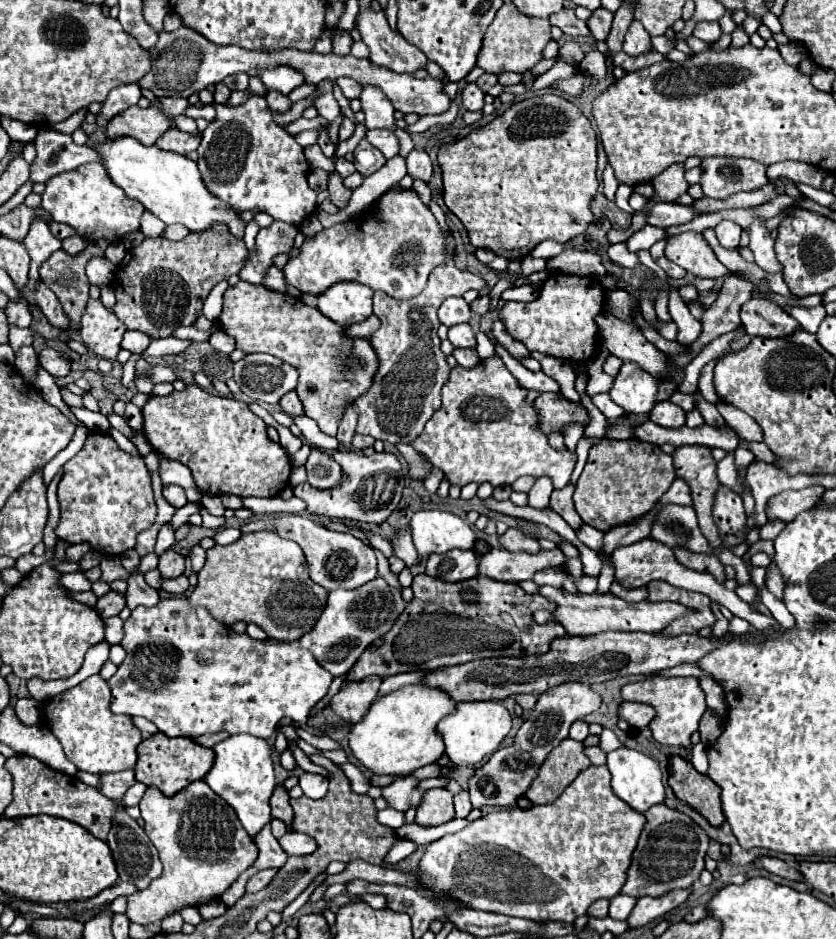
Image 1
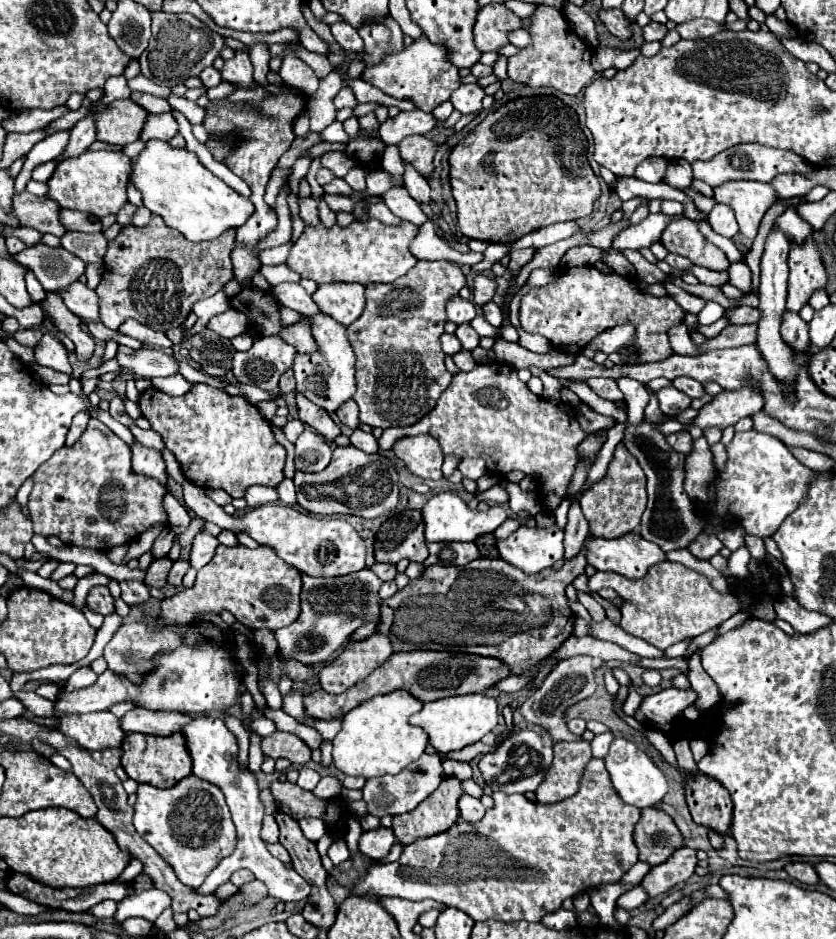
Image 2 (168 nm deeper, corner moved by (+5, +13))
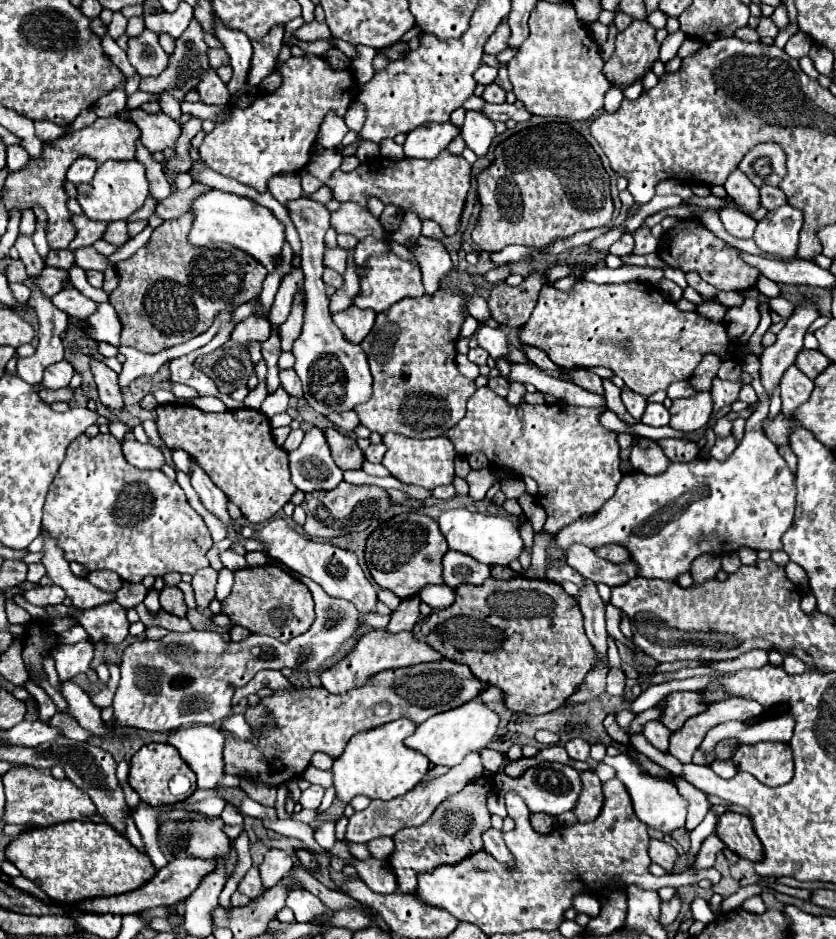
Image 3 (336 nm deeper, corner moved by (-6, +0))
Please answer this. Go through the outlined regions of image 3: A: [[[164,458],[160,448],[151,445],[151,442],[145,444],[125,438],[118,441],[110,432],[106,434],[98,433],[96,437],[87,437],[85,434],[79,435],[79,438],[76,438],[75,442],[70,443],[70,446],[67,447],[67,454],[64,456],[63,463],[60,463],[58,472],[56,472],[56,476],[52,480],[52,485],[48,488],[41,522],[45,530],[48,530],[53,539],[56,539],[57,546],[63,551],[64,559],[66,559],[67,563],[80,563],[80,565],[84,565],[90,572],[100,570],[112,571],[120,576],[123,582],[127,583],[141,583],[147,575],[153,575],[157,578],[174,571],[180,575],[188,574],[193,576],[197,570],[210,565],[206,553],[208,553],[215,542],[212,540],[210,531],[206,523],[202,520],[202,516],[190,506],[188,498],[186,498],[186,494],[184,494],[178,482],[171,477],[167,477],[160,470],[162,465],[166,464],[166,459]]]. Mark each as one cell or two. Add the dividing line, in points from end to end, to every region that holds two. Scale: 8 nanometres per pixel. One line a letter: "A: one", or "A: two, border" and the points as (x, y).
A: two, border (121, 441), (120, 447), (123, 456), (131, 464), (140, 469), (159, 470)

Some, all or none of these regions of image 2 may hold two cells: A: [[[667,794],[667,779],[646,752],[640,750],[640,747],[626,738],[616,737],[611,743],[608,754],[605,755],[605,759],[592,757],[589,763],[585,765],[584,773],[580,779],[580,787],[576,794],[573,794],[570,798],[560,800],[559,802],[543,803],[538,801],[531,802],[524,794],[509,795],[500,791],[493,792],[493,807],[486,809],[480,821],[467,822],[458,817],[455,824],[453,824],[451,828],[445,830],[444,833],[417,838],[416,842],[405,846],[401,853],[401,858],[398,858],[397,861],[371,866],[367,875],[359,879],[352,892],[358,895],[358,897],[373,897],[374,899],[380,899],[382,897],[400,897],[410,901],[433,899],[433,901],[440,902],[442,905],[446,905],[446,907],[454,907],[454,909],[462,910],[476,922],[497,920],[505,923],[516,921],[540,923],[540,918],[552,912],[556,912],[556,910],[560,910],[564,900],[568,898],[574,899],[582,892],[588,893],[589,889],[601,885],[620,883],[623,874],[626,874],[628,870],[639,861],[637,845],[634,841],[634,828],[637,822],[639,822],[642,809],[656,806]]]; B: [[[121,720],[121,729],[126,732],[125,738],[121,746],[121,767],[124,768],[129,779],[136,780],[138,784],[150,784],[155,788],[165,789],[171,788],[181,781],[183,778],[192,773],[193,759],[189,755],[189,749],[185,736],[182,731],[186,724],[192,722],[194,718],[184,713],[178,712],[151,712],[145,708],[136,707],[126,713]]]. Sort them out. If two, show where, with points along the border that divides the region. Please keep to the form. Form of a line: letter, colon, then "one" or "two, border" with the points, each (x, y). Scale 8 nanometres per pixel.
A: two, border (604, 759), (605, 769), (613, 789), (623, 801), (641, 809)
B: two, border (181, 732), (176, 731), (166, 735), (139, 732), (126, 734)

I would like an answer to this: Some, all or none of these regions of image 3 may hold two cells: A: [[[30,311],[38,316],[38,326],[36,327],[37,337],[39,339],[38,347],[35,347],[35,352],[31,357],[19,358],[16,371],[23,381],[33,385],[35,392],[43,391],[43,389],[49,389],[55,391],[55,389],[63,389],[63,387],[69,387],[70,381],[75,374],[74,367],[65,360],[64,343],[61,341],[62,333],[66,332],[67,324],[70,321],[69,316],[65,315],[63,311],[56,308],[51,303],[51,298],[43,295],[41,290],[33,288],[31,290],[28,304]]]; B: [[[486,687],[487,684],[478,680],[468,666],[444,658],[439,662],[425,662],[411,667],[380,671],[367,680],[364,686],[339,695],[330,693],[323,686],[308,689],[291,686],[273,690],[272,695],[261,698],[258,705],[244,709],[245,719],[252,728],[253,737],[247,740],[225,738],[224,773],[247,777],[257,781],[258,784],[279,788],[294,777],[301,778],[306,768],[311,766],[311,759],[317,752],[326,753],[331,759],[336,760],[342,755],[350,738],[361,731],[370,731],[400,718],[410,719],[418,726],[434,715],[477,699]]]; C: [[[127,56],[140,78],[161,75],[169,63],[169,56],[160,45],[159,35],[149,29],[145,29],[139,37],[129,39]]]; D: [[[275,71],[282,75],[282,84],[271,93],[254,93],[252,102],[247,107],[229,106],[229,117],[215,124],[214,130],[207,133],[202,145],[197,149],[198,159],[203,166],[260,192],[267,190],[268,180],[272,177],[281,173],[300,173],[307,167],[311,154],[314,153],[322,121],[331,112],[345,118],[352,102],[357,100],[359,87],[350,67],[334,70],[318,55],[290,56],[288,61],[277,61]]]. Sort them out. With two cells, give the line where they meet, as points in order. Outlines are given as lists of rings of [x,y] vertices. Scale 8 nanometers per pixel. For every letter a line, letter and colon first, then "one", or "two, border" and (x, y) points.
A: two, border (64, 360), (51, 364), (43, 372), (41, 381), (34, 387)
B: one
C: one
D: one

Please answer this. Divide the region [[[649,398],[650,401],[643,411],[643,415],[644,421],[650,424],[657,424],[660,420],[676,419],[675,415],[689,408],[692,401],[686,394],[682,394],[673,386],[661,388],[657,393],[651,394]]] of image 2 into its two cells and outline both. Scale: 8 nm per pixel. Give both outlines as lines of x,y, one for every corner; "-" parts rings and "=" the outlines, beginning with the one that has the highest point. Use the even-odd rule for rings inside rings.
673,386
661,388
656,395
661,412
673,417
689,408
692,401
686,394
682,394
680,390
=
654,392
650,395
650,401
648,402
645,411
643,411
644,421
649,422
650,424
657,424
660,420
673,420
676,419
673,416
669,416
667,414
663,414
659,408
659,401
657,400
657,395

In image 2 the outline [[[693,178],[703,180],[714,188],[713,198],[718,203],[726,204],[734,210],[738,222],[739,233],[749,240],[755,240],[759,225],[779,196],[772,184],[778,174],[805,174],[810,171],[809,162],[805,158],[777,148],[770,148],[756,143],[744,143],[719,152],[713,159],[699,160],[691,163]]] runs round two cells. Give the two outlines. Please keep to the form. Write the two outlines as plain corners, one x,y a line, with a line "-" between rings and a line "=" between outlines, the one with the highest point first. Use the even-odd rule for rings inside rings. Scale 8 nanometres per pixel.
756,143
737,144
737,146
727,148
724,152
719,152
713,159
697,159
691,163
691,166
693,178
703,180
712,188
731,181
772,182
778,174
805,174
810,171
811,167
805,158
789,150
770,148
770,146
=
731,181
717,186
713,192
715,201
734,210
738,232
752,241
765,213
779,199
772,182

